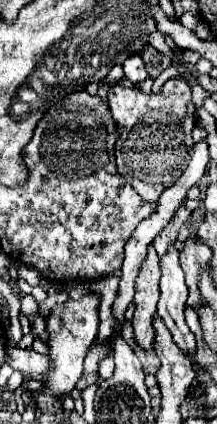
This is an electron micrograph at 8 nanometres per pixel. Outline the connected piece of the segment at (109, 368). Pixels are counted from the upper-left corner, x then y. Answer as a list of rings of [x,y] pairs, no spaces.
[[[111,341],[107,355],[105,355],[105,359],[101,361],[101,365],[99,365],[99,377],[101,377],[101,379],[109,379],[111,373],[113,373],[113,369],[115,369],[115,363],[113,363],[113,341]]]

